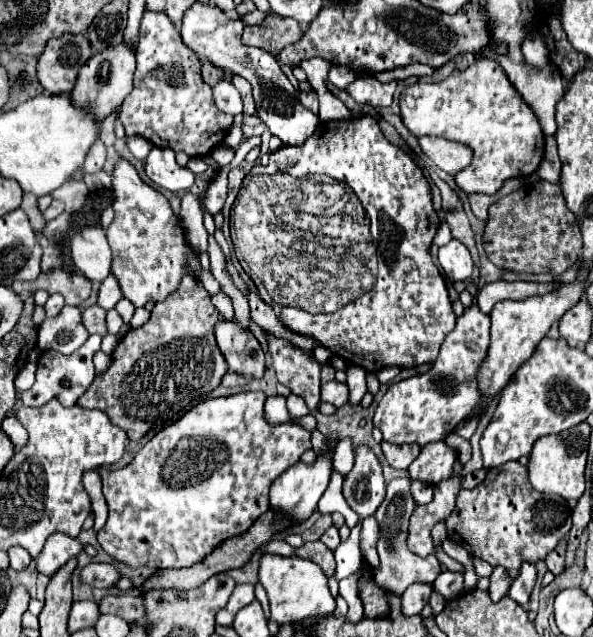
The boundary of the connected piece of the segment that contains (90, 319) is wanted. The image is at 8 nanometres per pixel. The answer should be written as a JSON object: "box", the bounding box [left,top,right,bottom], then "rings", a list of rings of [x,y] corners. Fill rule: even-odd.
{"box":[83,306,107,334],"rings":[[[89,306],[87,310],[83,310],[83,326],[87,328],[89,334],[107,334],[107,322],[105,322],[107,312],[99,306]]]}

